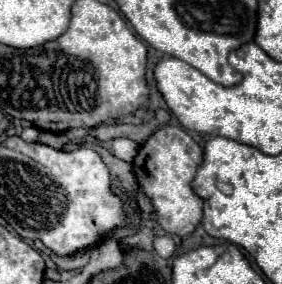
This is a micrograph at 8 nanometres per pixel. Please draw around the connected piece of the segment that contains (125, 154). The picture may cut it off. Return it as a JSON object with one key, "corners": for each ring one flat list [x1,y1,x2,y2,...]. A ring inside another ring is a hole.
{"corners":[[113,138,113,154,125,162,131,162,133,156,137,154,139,144,129,140,129,138]]}

